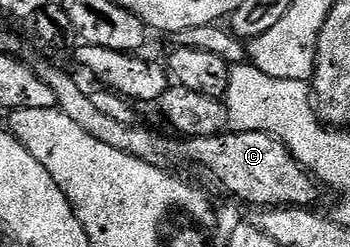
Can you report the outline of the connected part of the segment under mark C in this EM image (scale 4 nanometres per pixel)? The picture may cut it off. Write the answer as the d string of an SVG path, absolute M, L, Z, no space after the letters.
M34 52L25 54L24 60L54 91L57 107L68 114L72 122L76 122L82 130L88 130L88 134L92 134L94 138L116 146L116 150L124 150L124 154L132 154L157 168L174 166L170 164L195 164L196 167L211 172L232 195L239 196L246 204L310 208L318 200L318 181L290 153L288 146L284 146L284 142L280 142L272 134L227 130L214 136L183 138L177 134L165 136L164 133L153 132L150 128L138 128L139 126L118 122L111 115L103 114L94 104L93 95L89 91L86 93L60 65L53 64Z

